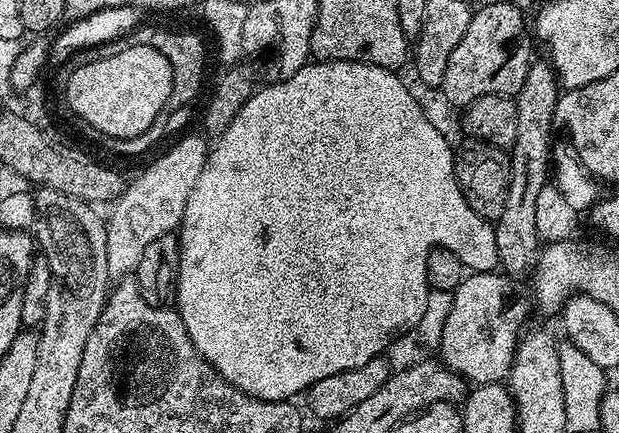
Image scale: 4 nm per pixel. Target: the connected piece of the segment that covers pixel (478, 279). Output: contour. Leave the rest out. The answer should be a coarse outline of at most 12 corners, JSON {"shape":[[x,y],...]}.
{"shape":[[467,273],[442,365],[479,386],[509,375],[524,330],[505,273]]}

